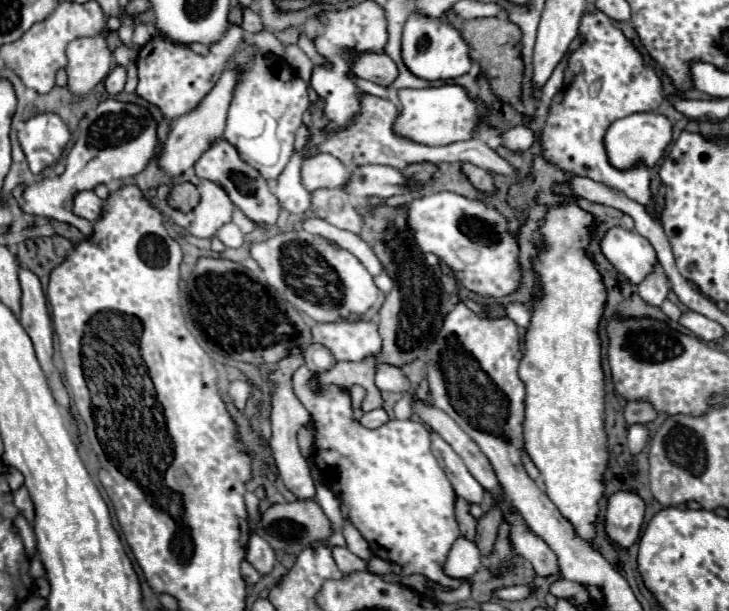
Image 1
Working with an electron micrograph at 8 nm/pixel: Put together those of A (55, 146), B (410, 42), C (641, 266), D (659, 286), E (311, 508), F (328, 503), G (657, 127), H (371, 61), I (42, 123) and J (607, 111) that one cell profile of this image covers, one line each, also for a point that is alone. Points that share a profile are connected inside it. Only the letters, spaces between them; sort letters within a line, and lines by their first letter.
A I
B
C
D
E
F
G
H
J

